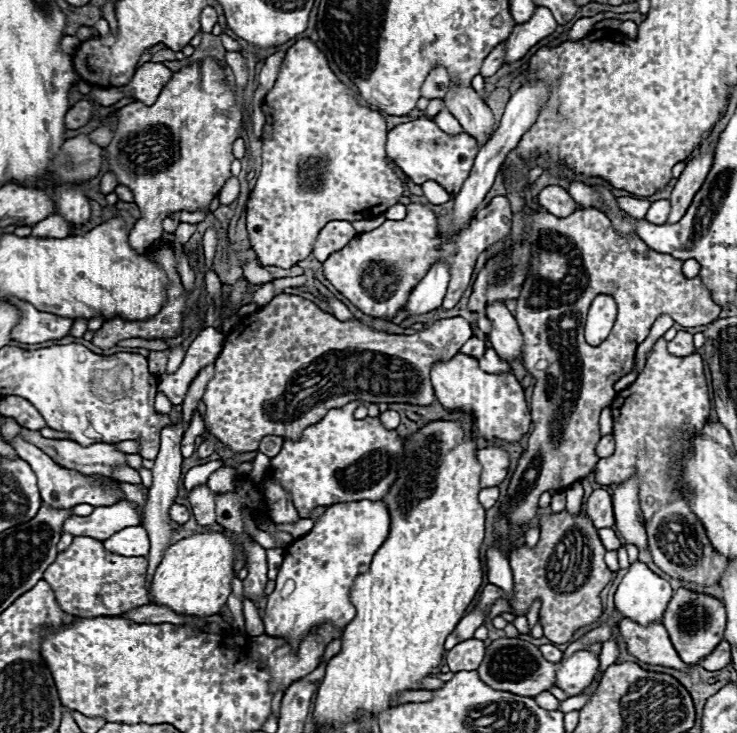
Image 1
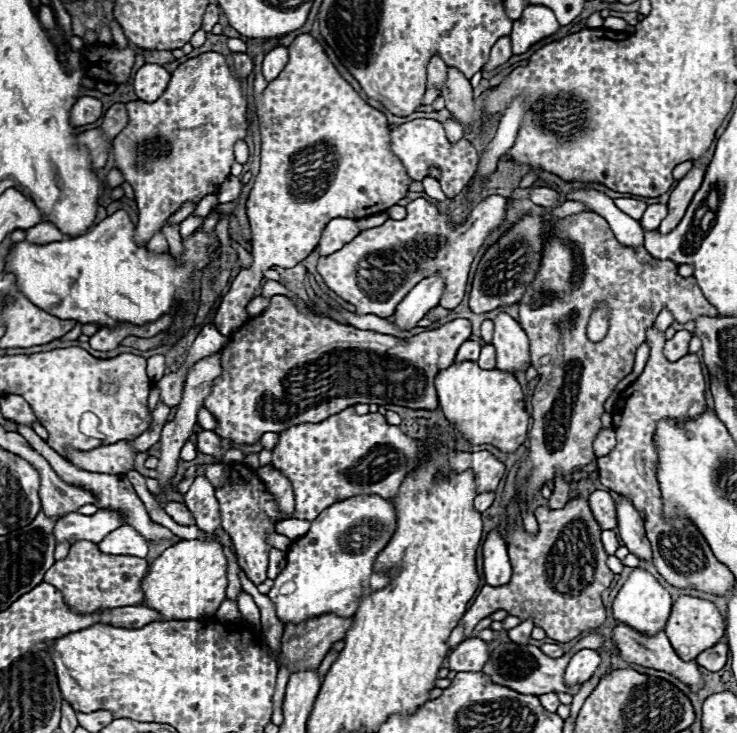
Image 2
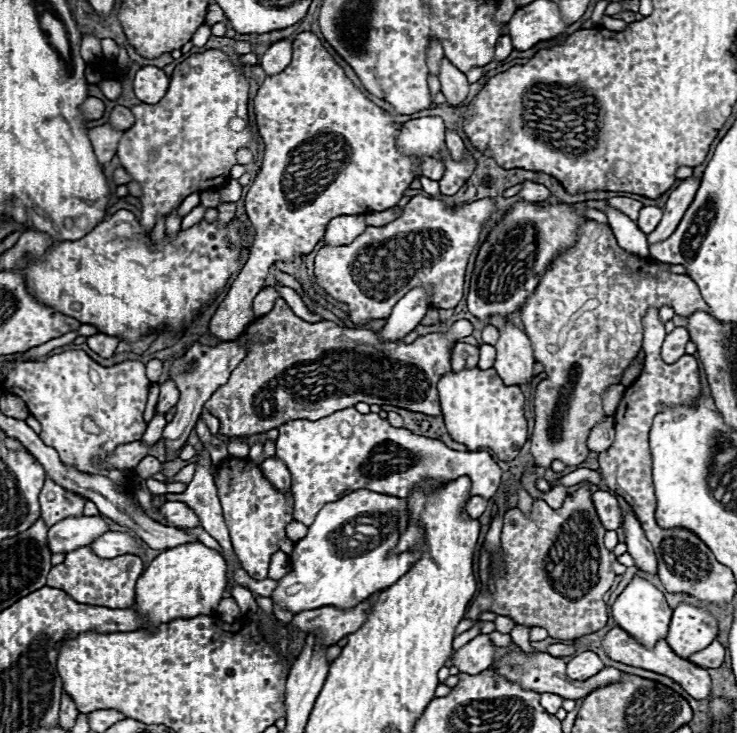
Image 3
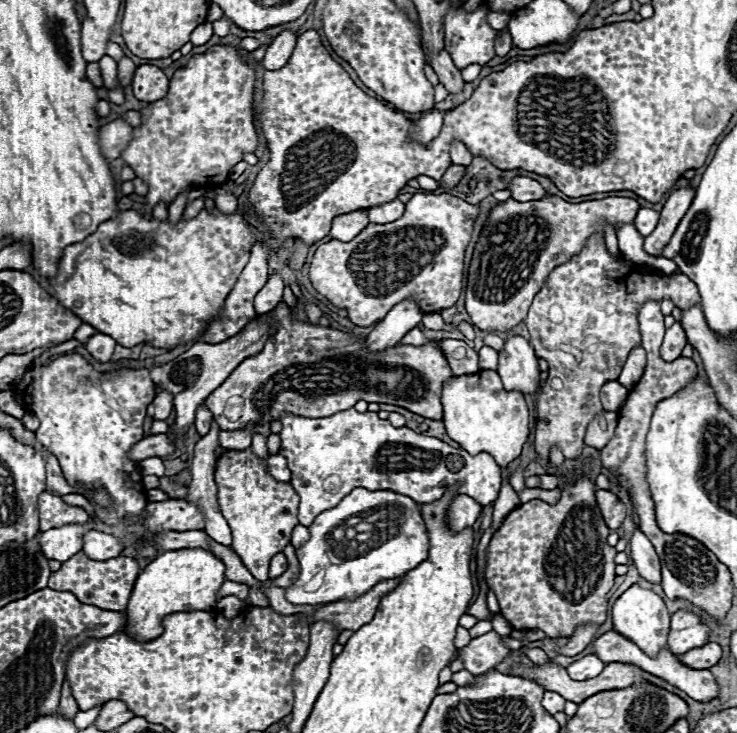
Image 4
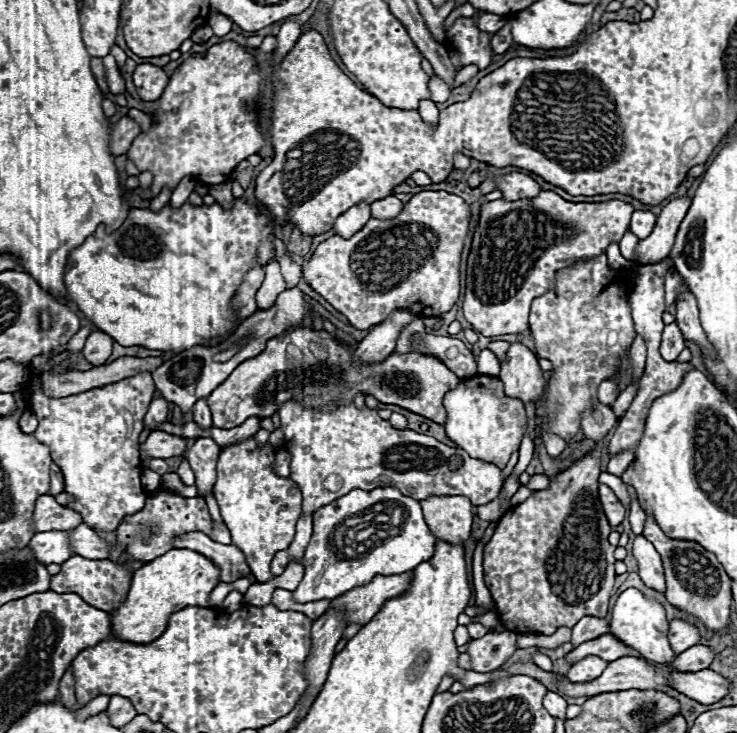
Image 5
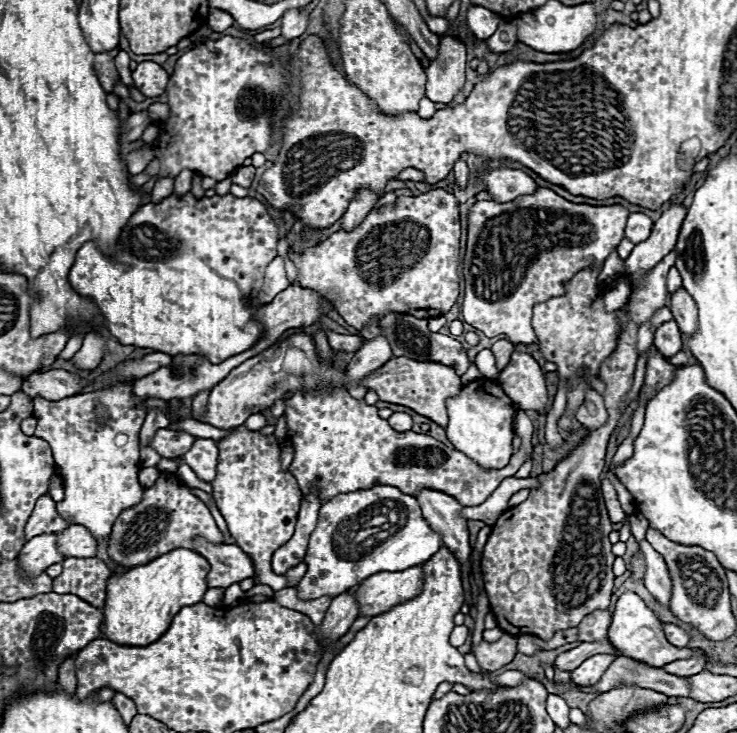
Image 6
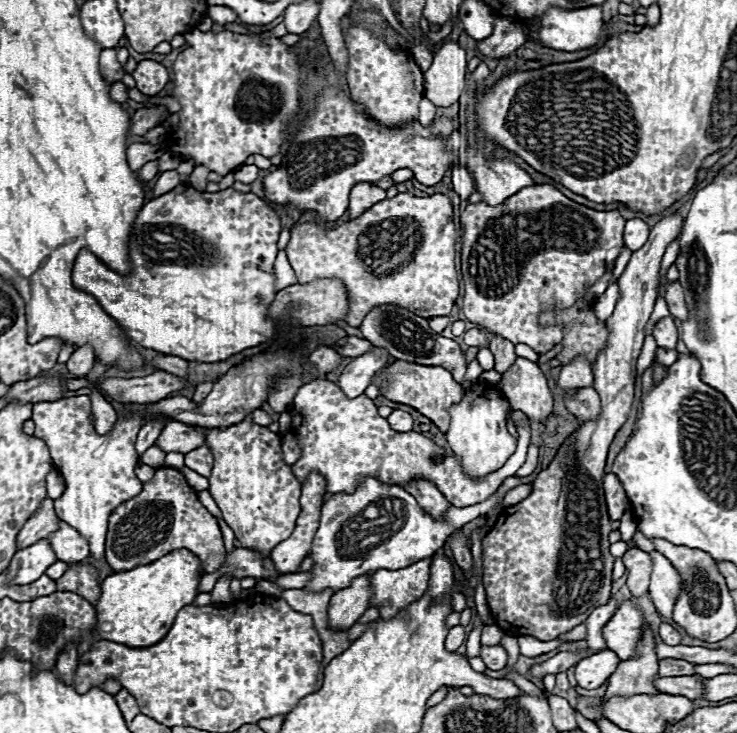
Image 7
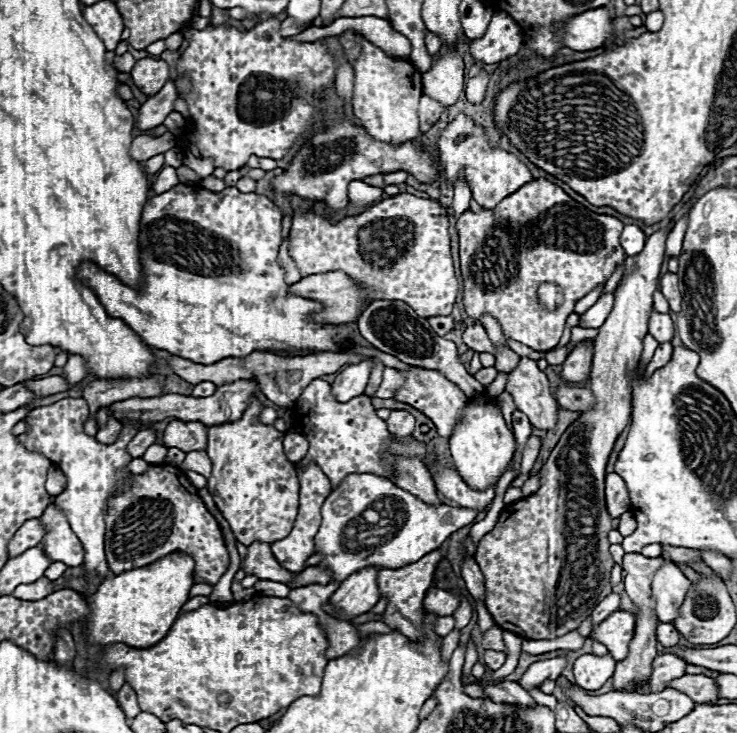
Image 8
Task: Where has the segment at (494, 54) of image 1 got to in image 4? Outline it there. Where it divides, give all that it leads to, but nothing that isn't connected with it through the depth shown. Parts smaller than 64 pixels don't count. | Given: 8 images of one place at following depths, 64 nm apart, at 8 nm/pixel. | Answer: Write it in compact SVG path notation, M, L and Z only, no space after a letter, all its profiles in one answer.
M500 30L500 34L494 40L494 46L496 46L496 54L498 56L506 56L508 54L508 50L512 48L512 38L510 38L508 30Z

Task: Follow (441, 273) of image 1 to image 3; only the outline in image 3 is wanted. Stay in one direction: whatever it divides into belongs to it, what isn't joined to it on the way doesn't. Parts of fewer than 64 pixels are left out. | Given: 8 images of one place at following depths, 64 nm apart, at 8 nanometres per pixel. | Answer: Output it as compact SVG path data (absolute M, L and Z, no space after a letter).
M416 288L408 292L398 304L392 308L392 314L386 318L386 324L382 330L378 330L378 338L382 342L396 342L402 340L408 332L412 332L424 318L428 310L428 292L422 288Z

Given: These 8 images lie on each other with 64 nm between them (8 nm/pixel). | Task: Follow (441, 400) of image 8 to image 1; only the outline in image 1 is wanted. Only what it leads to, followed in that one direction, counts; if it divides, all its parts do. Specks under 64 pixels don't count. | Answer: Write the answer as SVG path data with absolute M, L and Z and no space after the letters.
M278 294L252 316L244 316L226 336L224 348L216 358L216 374L208 382L202 402L206 404L206 430L220 442L232 448L234 454L252 452L268 434L296 438L308 424L318 424L330 410L344 408L348 402L362 400L366 404L414 404L430 406L436 402L430 384L430 370L436 362L454 358L462 344L472 338L468 320L444 318L430 328L412 334L396 336L376 332L356 320L340 322L322 312L314 302L294 294Z

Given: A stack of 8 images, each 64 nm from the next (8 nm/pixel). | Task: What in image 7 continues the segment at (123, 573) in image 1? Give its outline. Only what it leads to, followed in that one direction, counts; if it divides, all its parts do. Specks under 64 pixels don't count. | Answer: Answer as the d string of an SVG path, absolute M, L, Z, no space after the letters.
M70 564L62 578L56 580L60 592L68 588L68 592L80 592L90 604L96 604L100 598L100 582L98 582L98 568L92 564Z

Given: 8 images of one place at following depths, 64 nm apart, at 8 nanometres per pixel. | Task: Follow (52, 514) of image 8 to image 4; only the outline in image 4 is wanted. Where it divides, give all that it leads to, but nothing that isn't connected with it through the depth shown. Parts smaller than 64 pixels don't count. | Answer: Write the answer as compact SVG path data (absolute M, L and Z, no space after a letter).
M88 530L82 536L82 552L90 558L90 560L110 560L120 556L122 552L122 544L118 538L110 536L110 534L102 534L96 530Z

